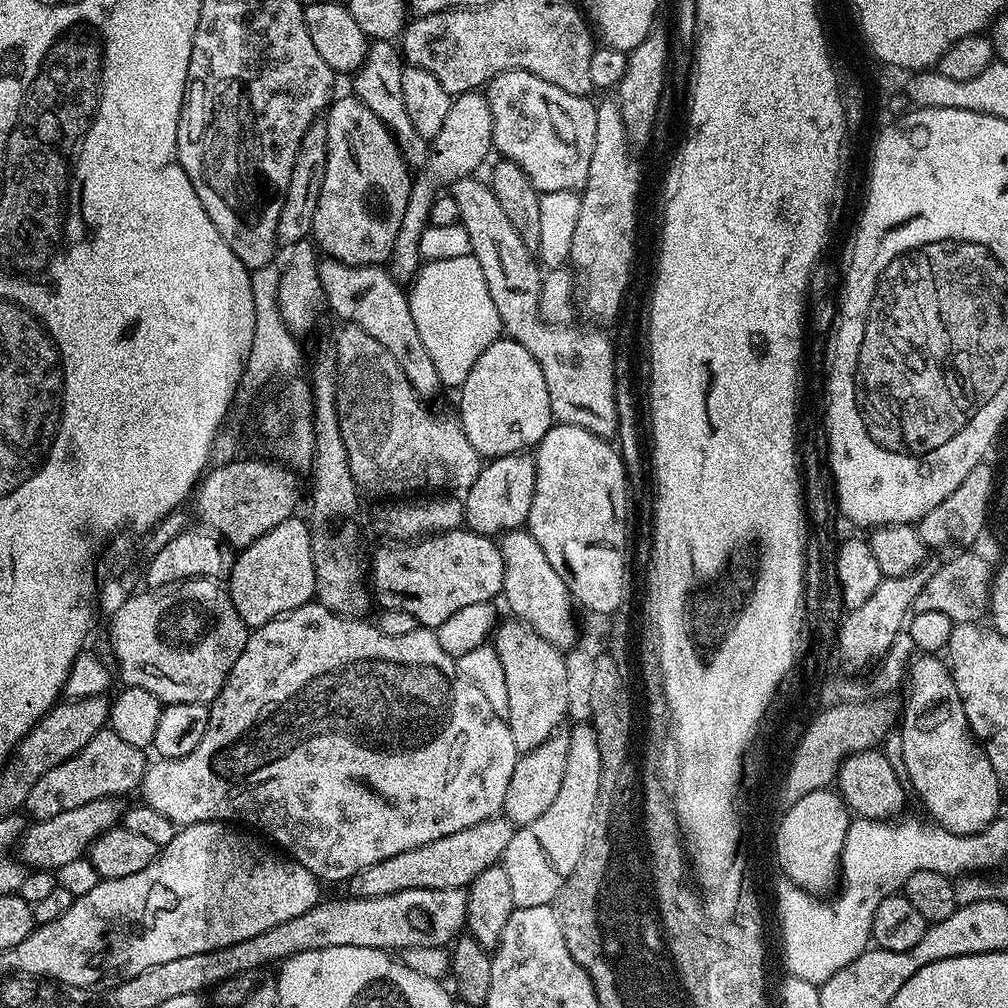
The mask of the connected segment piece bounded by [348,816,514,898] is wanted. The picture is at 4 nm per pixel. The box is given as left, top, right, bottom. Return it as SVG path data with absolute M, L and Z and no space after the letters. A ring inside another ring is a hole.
M495 816L482 822L448 834L426 846L415 847L392 858L375 863L374 866L353 876L348 882L353 897L378 897L398 893L404 889L456 889L464 888L472 880L490 867L493 867L504 855L514 825L508 819Z

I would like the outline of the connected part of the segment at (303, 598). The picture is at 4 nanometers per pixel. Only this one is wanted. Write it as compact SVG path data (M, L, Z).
M293 518L274 526L262 538L258 538L250 547L237 555L236 565L230 573L230 595L238 614L249 629L261 628L279 616L285 616L290 610L309 603L316 594L316 575L314 574L314 554L312 553L312 533L309 525L299 518Z

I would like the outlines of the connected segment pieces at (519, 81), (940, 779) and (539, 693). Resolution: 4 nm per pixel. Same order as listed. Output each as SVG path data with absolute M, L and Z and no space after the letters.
M506 70L486 85L490 114L494 122L492 147L503 159L514 162L526 174L538 193L568 191L575 193L583 189L590 174L590 158L594 155L594 126L596 104L588 96L566 94L562 86L538 78L526 70Z
M919 655L909 663L907 680L908 705L902 708L902 723L898 728L900 756L904 759L903 775L910 788L912 783L913 790L920 795L921 802L928 807L928 812L932 815L929 817L935 823L959 836L975 836L977 832L983 832L990 827L1001 815L1002 781L994 774L994 766L990 766L990 758L986 758L984 747L968 729L966 710L962 710L962 698L958 698L958 690L954 686L949 665L937 655Z
M515 618L501 621L493 631L492 645L506 674L506 702L510 735L514 737L517 753L523 754L541 746L557 735L560 723L568 712L570 697L566 678L570 673L561 649L542 638L537 632Z

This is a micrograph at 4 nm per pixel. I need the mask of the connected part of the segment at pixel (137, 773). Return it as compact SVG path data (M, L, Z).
M111 727L100 729L78 754L74 754L66 762L46 770L38 782L34 782L34 790L30 790L26 812L33 821L54 818L54 814L62 814L62 810L74 810L78 806L86 806L86 802L94 802L103 796L123 797L123 792L131 788L139 789L144 779L150 760L146 758L145 749L130 746L130 742L122 742Z

